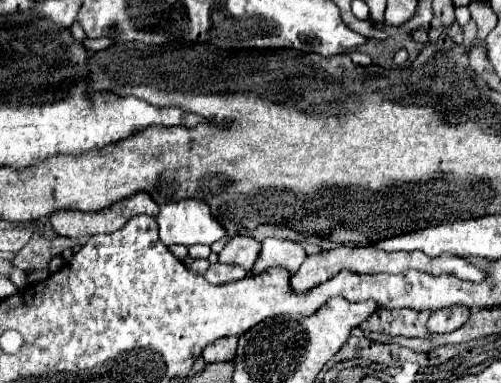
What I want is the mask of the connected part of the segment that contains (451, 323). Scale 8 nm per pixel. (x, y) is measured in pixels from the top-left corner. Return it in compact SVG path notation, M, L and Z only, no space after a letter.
M453 305L449 309L437 309L429 319L429 331L435 333L449 333L459 329L469 319L469 309L465 305Z

